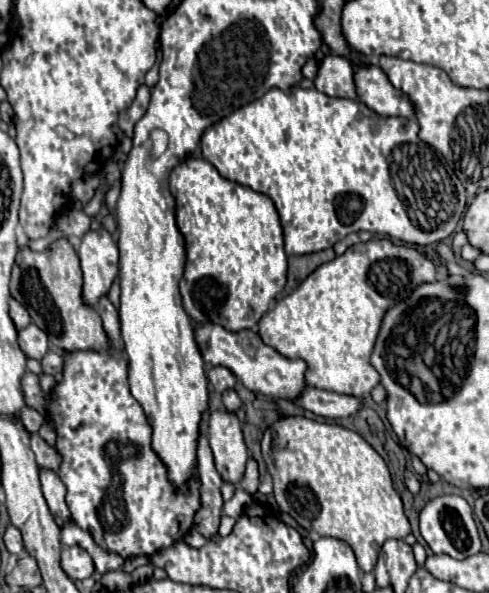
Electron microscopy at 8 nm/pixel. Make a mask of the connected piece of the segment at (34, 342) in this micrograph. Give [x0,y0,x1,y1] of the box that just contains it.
[18,323,48,361]

